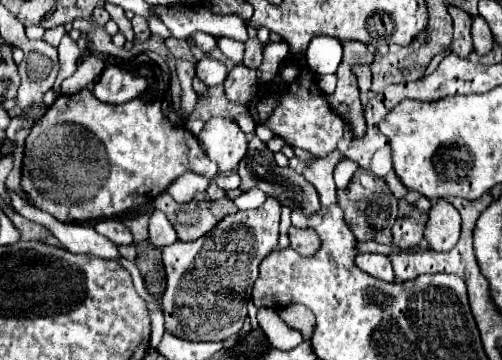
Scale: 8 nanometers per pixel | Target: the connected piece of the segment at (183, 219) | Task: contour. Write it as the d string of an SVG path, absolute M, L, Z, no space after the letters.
M162 192L154 200L154 206L168 216L182 242L198 240L200 236L208 234L222 218L238 212L236 204L230 198L190 200L186 204L178 204L168 192Z

